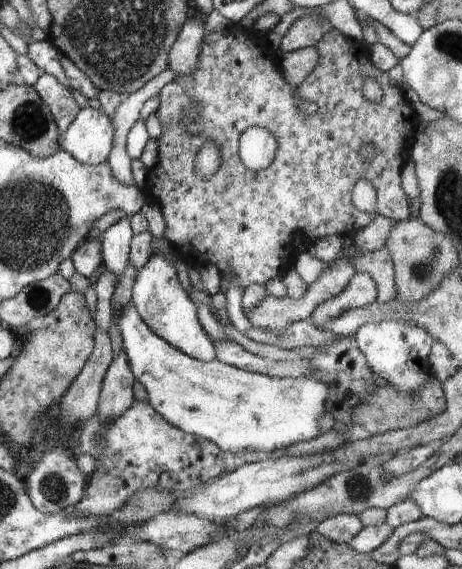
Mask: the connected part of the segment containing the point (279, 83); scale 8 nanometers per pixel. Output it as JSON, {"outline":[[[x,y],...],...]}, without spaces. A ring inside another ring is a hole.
{"outline":[[[246,22],[235,24],[234,27],[227,29],[223,35],[219,33],[209,33],[209,35],[204,36],[203,45],[201,47],[201,53],[199,55],[199,65],[193,73],[189,75],[181,75],[181,77],[175,77],[171,83],[163,87],[163,90],[157,96],[159,99],[158,111],[156,112],[157,119],[161,122],[162,133],[159,135],[157,141],[157,165],[153,165],[153,169],[148,171],[146,175],[146,181],[143,186],[143,194],[146,198],[151,197],[163,211],[163,217],[165,217],[165,237],[173,243],[173,246],[176,247],[177,253],[181,260],[185,263],[190,264],[191,266],[196,266],[200,269],[203,265],[215,265],[221,273],[223,273],[223,279],[221,279],[221,289],[219,289],[219,294],[211,296],[211,307],[213,307],[213,313],[215,313],[215,318],[223,325],[229,325],[230,319],[227,315],[225,309],[225,291],[229,287],[229,275],[235,275],[237,281],[239,281],[239,288],[245,290],[249,285],[260,284],[267,285],[271,279],[277,279],[277,277],[282,277],[283,273],[286,270],[289,270],[291,267],[294,267],[296,261],[296,249],[293,245],[293,237],[295,233],[303,235],[305,237],[308,245],[317,241],[317,239],[323,239],[323,237],[330,237],[331,235],[347,235],[349,239],[352,239],[357,231],[361,231],[367,227],[367,225],[372,224],[373,219],[377,216],[385,217],[391,219],[393,222],[405,221],[405,219],[410,219],[411,209],[409,208],[409,199],[405,192],[402,189],[402,169],[405,167],[405,164],[409,161],[411,147],[418,132],[418,127],[420,125],[420,120],[418,119],[417,113],[415,112],[414,105],[405,99],[403,91],[399,86],[393,86],[389,84],[388,75],[386,72],[381,71],[375,67],[372,61],[369,61],[369,49],[363,42],[355,42],[345,35],[341,34],[341,31],[333,29],[333,27],[328,27],[324,29],[321,34],[320,41],[316,44],[316,51],[320,55],[317,59],[317,65],[315,69],[305,77],[305,81],[297,87],[289,85],[281,67],[277,64],[277,50],[271,49],[267,37],[259,37],[255,35],[253,30],[250,29],[249,25]],[[367,78],[375,78],[380,84],[380,87],[383,91],[383,102],[381,104],[373,103],[365,98],[363,94],[363,84]],[[297,97],[301,101],[307,101],[307,103],[315,103],[317,105],[317,113],[313,117],[307,117],[303,115],[297,107],[295,107],[295,101]],[[191,105],[201,105],[201,111],[199,115],[195,117],[195,123],[199,127],[199,133],[197,135],[191,135],[185,125],[183,125],[183,119],[187,117],[187,111],[191,109]],[[249,127],[263,127],[266,131],[269,131],[273,138],[276,141],[276,151],[271,165],[267,169],[259,169],[259,171],[251,171],[243,165],[243,161],[239,158],[239,139],[241,133],[248,129]],[[205,141],[213,141],[217,143],[219,147],[219,153],[221,153],[221,165],[219,169],[215,171],[213,177],[209,179],[201,179],[197,173],[195,173],[195,155],[197,151],[203,147]],[[365,143],[371,143],[375,145],[375,155],[371,159],[361,159],[361,147]],[[359,179],[367,179],[373,187],[375,187],[375,192],[377,193],[376,197],[376,207],[375,213],[364,213],[355,208],[352,201],[352,192],[355,186],[355,183]]]}

